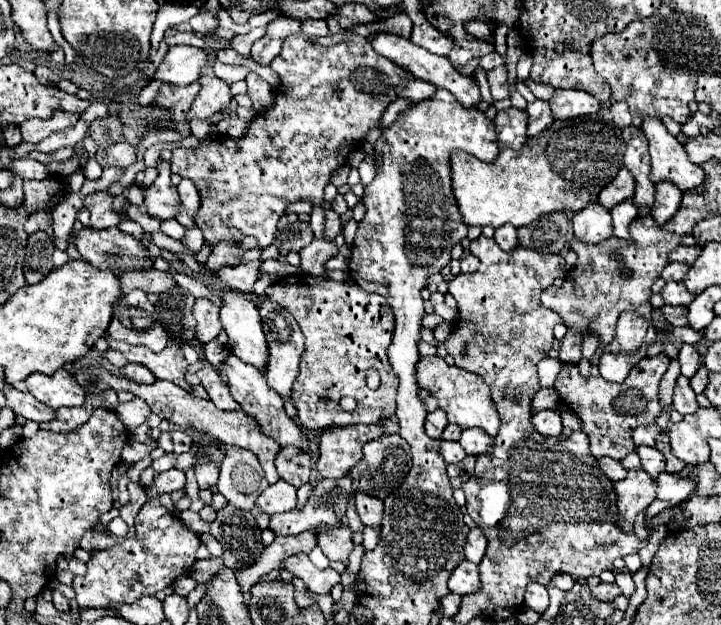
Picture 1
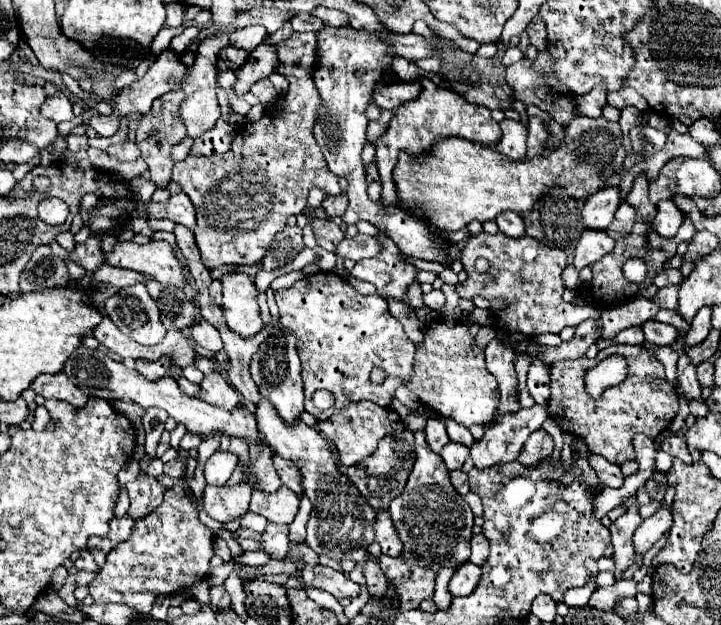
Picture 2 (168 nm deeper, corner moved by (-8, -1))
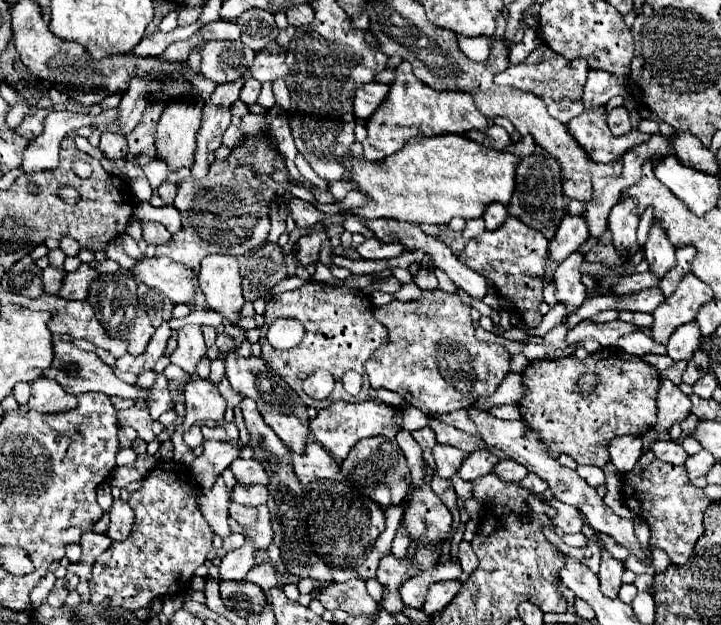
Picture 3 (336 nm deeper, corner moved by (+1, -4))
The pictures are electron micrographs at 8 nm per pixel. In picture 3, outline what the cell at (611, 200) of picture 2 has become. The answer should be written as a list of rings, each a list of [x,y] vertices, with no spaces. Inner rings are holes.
[[[565,216],[549,242],[549,260],[563,262],[569,254],[573,254],[587,240],[587,224],[581,216]]]

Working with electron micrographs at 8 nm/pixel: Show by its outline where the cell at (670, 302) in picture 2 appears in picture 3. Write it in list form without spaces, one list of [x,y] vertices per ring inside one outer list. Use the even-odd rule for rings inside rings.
[[[657,286],[653,288],[645,288],[641,292],[635,294],[623,294],[623,296],[597,296],[597,298],[587,298],[583,302],[583,306],[569,316],[567,326],[573,329],[577,324],[583,321],[583,318],[593,316],[595,312],[603,312],[603,310],[631,310],[631,312],[653,312],[661,302],[663,302],[663,294]]]

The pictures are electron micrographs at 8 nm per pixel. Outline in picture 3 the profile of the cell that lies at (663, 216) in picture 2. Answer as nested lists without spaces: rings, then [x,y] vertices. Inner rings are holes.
[[[651,226],[649,240],[643,248],[643,258],[649,262],[649,272],[657,278],[663,278],[671,268],[675,268],[675,248],[667,242],[667,236],[659,230],[659,226]]]

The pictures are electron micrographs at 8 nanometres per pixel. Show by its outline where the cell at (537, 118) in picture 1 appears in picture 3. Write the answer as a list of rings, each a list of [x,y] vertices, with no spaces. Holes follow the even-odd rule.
[[[521,136],[521,138],[519,138],[519,142],[515,142],[515,144],[507,146],[507,150],[505,150],[505,152],[511,152],[511,154],[515,154],[515,156],[523,158],[523,156],[533,154],[533,150],[535,150],[535,142],[533,142],[533,138],[531,138],[531,136]]]

